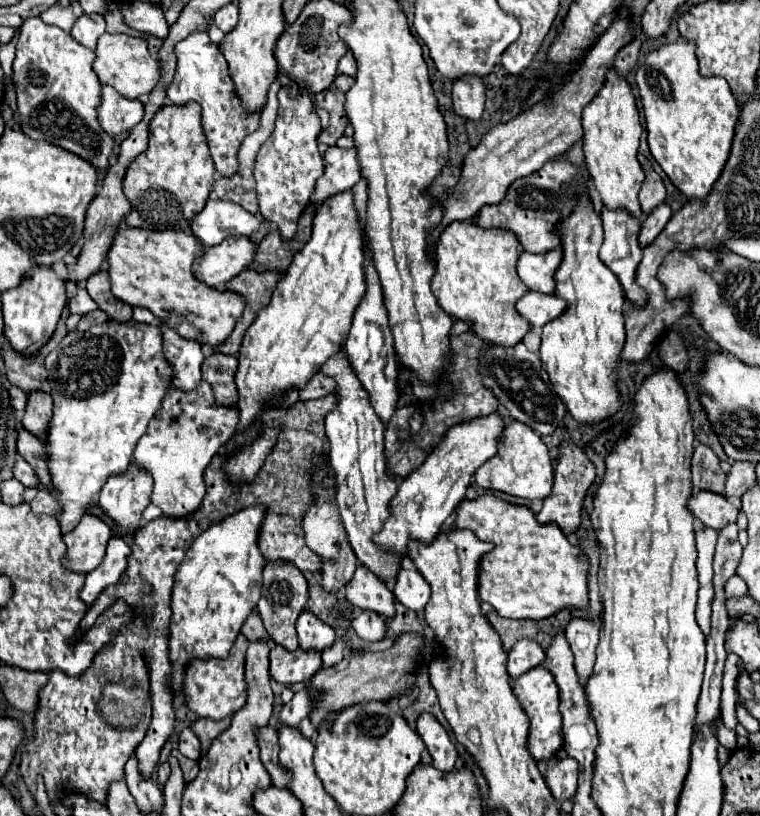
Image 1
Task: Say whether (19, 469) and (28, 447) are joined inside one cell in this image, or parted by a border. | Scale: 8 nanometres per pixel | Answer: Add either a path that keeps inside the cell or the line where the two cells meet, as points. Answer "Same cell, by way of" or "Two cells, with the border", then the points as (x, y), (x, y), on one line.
Two cells, with the border (19, 456), (22, 456), (23, 460), (32, 466), (41, 483), (41, 487)

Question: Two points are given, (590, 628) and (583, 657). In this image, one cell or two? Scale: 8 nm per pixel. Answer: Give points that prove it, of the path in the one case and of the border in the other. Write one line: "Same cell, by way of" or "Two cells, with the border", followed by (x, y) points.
Same cell, by way of (592, 640), (588, 652)

